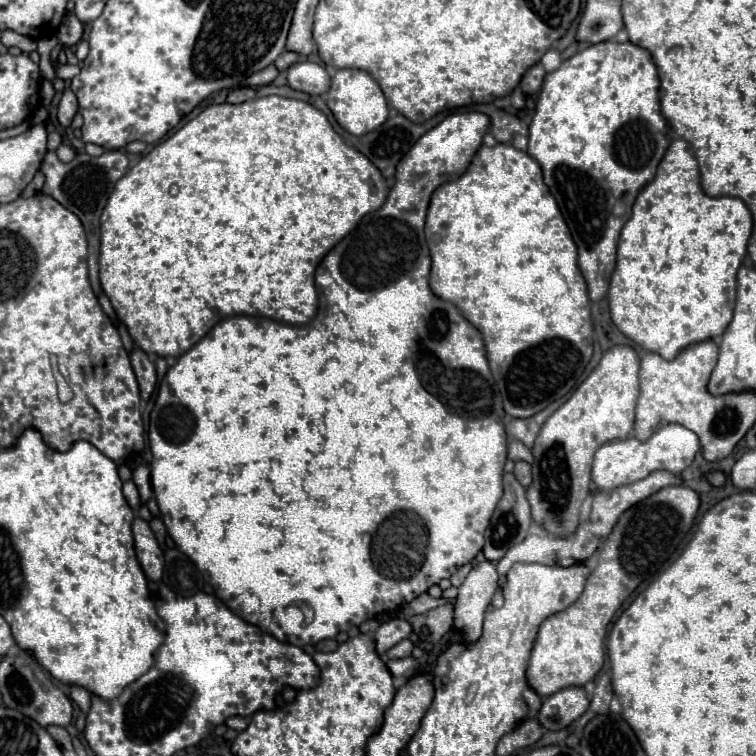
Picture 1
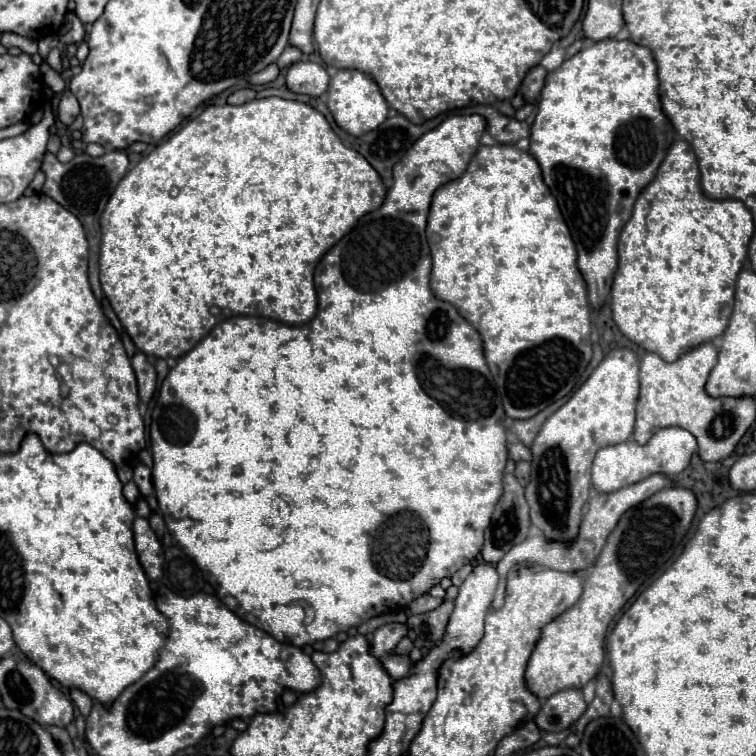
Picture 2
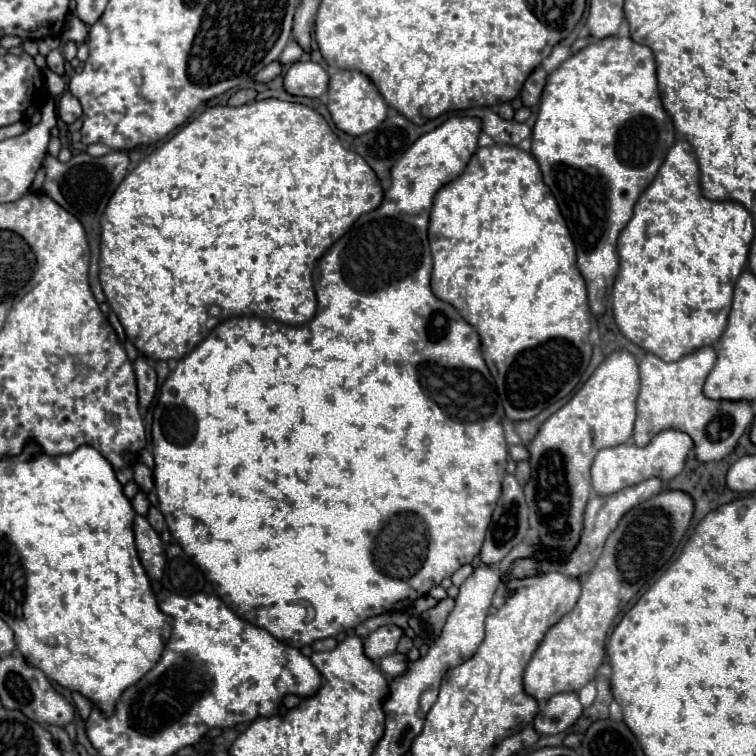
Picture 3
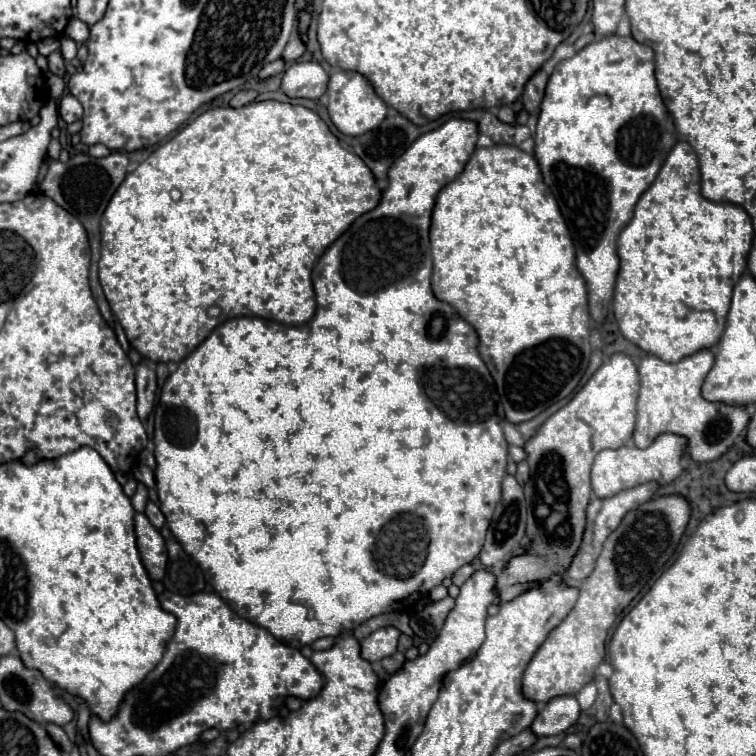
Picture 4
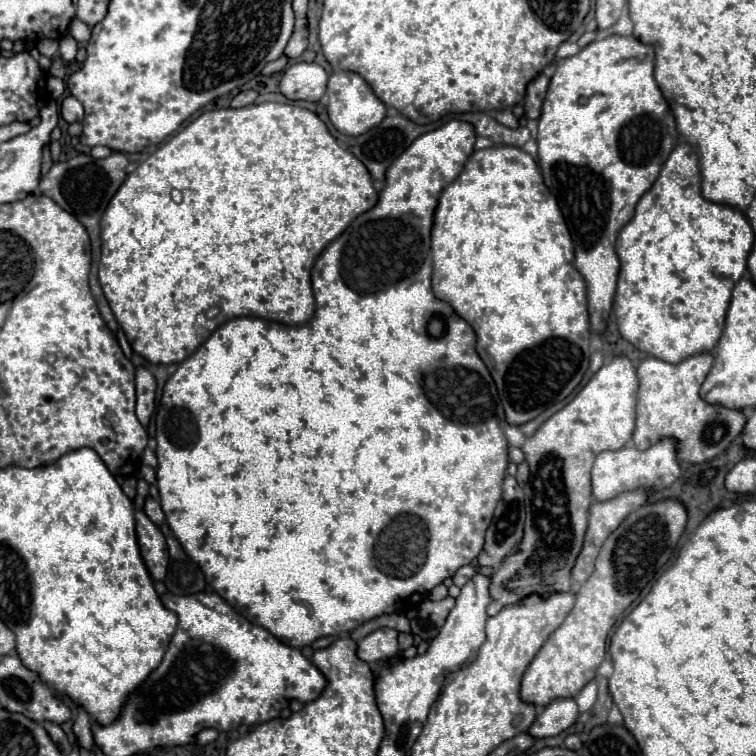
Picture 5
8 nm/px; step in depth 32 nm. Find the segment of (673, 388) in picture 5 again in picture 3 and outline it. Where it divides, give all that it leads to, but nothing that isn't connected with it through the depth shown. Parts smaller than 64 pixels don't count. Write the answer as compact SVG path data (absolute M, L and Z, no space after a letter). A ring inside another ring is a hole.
M702 346L676 362L664 362L656 354L646 354L640 362L640 396L638 414L634 426L634 442L644 446L652 436L664 428L680 428L688 432L696 444L696 458L702 462L722 460L728 456L740 436L754 420L752 402L748 400L710 400L704 396L702 386L716 362L716 350L712 346Z

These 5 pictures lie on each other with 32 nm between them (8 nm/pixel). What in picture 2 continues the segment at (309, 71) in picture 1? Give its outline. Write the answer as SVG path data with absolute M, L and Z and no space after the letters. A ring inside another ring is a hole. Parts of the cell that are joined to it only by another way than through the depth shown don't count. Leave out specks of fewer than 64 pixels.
M296 62L288 68L286 74L286 86L292 92L308 94L308 96L320 96L328 90L328 72L316 64L316 62Z

